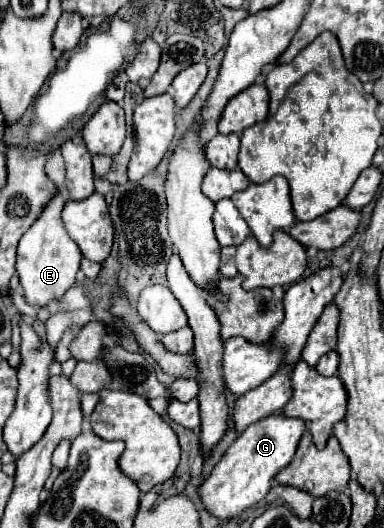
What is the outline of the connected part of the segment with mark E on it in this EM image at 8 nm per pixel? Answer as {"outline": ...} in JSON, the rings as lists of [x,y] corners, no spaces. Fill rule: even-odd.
{"outline":[[[57,191],[43,207],[33,227],[29,227],[23,233],[17,247],[17,275],[21,279],[25,299],[31,305],[49,305],[53,299],[63,297],[63,293],[75,281],[75,273],[79,271],[79,263],[83,255],[77,243],[63,229],[63,221],[61,221],[63,207],[65,207],[65,197],[61,195],[61,191]]]}

